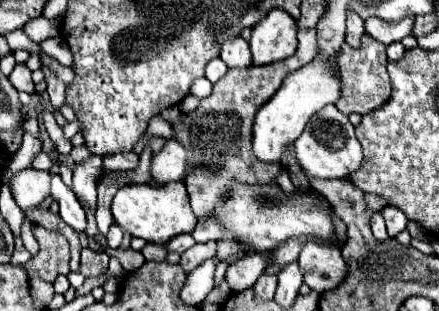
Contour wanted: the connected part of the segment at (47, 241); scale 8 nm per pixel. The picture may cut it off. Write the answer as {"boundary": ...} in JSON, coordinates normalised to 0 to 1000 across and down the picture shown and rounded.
{"boundary":[[[93,727],[75,733],[75,752],[89,778],[89,817],[62,842],[71,868],[89,881],[93,900],[121,907],[130,881],[157,875],[157,778],[121,740]]]}

